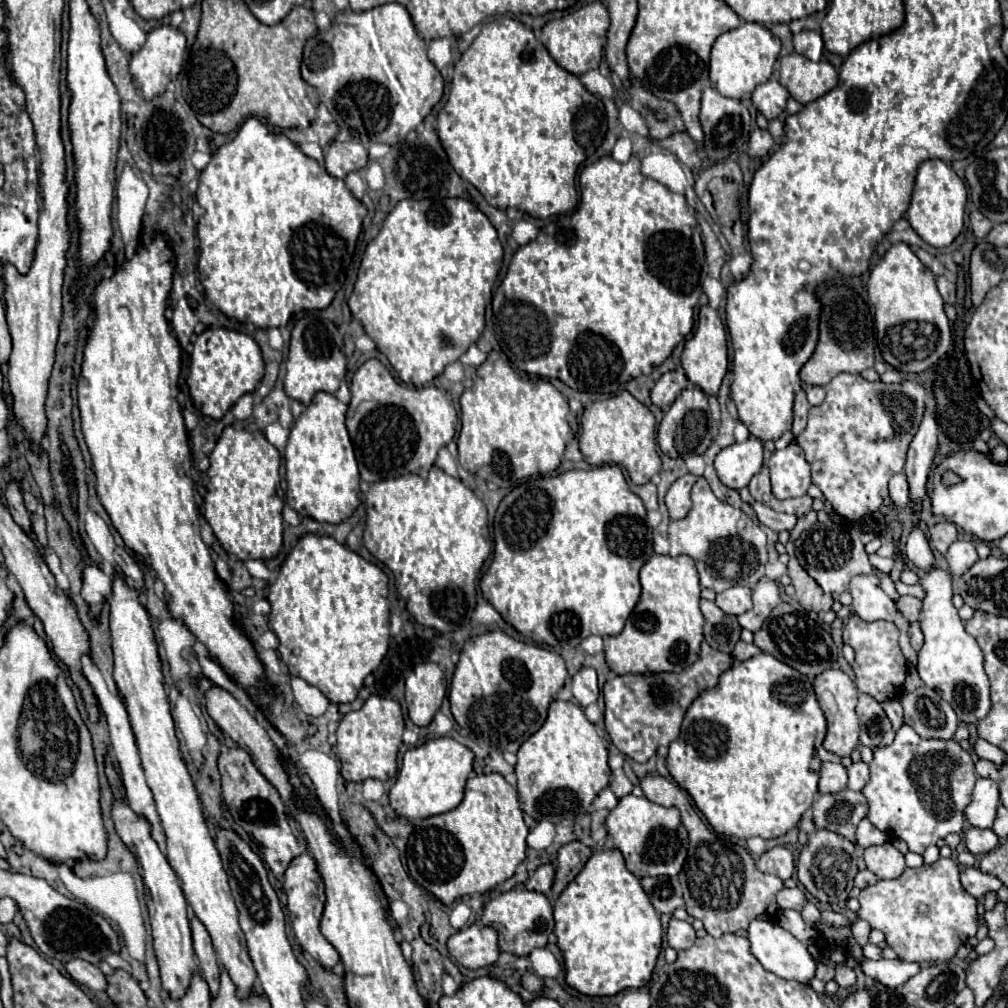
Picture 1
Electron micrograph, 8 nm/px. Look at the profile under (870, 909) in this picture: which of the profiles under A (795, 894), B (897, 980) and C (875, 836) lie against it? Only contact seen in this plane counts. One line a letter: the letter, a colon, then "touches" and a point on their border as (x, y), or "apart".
A: apart
B: touches (910, 961)
C: apart

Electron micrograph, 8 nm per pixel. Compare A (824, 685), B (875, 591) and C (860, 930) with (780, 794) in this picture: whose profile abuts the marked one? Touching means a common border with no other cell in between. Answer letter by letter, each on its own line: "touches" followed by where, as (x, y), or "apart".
A: touches (816, 696)
B: apart
C: apart

